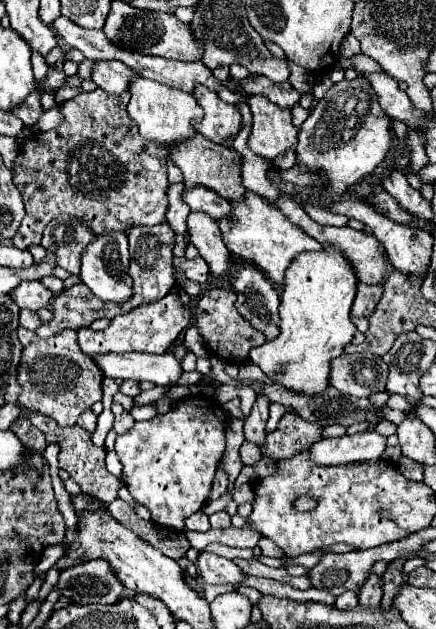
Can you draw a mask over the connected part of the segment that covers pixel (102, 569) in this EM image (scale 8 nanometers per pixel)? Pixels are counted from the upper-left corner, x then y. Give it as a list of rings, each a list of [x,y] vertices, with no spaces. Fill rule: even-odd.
[[[102,558],[62,570],[58,588],[62,596],[72,598],[74,604],[112,604],[124,594],[122,582],[114,578],[114,570],[110,570]]]

